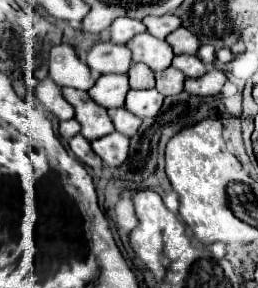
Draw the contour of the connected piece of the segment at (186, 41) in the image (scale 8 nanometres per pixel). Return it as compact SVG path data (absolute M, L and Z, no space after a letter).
M179 27L179 29L175 29L171 35L167 35L165 41L171 45L171 49L173 49L175 55L181 55L181 53L195 55L197 49L199 49L197 37L195 37L189 29L183 29L183 27Z

